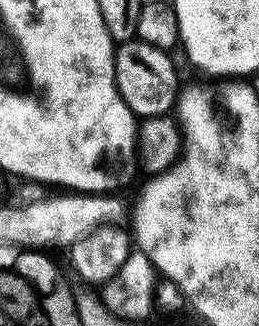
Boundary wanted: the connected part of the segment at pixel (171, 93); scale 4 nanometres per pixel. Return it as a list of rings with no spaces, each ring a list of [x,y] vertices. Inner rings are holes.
[[[131,40],[121,43],[114,52],[114,79],[122,102],[139,119],[161,118],[175,109],[180,93],[180,81],[174,62],[165,50],[147,42]]]

